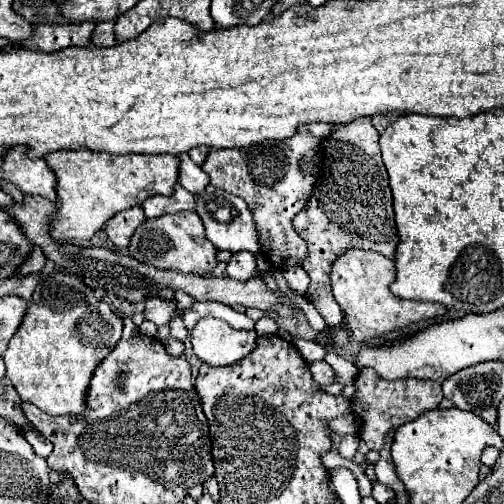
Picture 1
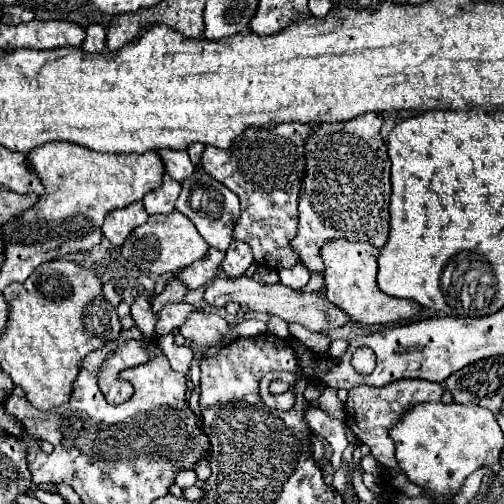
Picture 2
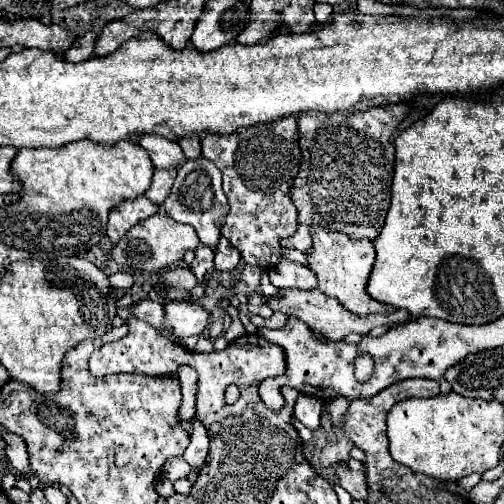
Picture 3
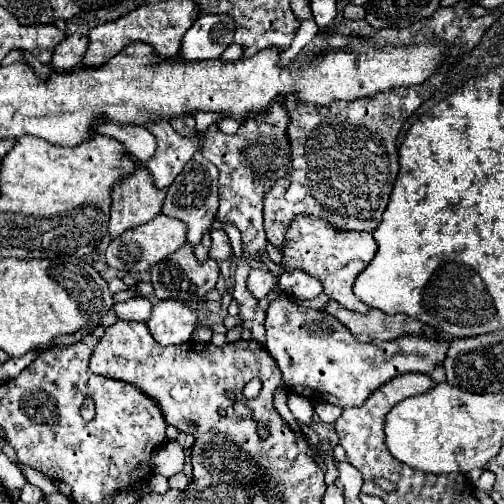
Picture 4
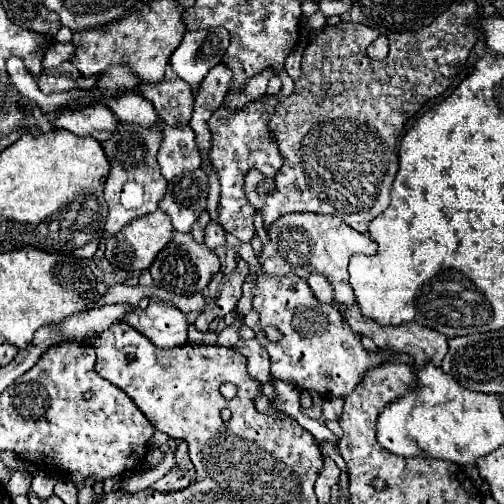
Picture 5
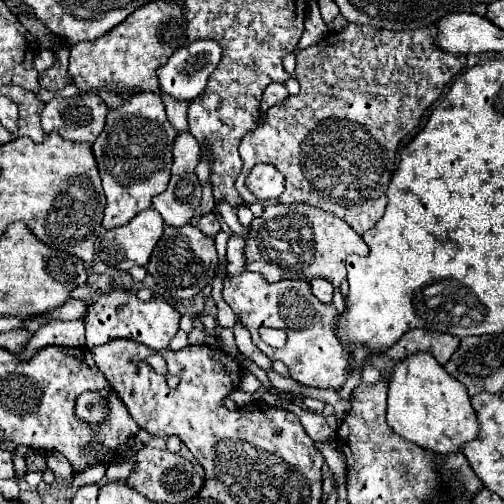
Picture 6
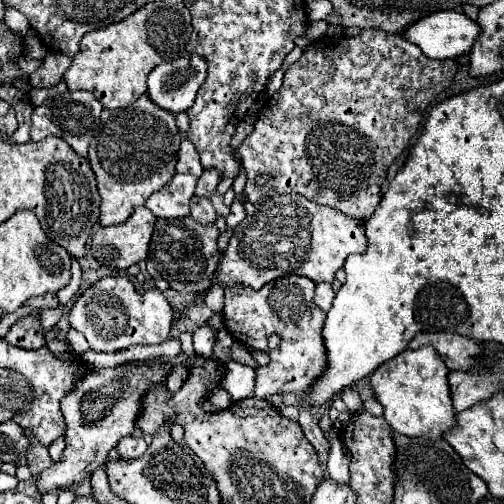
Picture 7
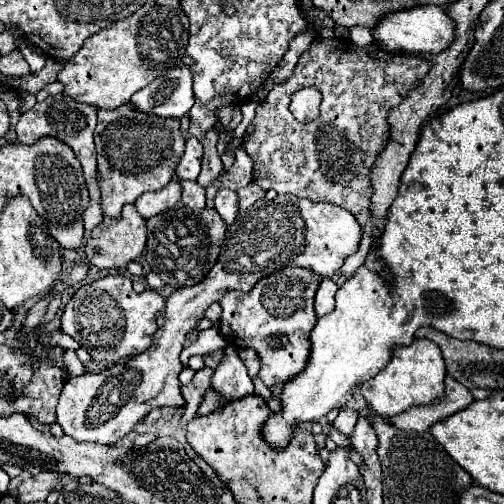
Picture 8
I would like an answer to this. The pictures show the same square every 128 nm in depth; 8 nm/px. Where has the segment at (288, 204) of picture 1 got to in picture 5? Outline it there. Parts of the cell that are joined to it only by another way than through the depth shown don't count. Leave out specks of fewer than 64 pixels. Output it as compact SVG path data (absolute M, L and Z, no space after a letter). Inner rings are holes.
M280 92L278 96L266 98L266 100L264 98L256 100L248 106L244 106L238 114L230 114L224 106L220 106L218 112L214 112L212 118L208 120L208 126L212 132L212 148L208 152L208 158L210 158L210 166L214 168L214 172L218 174L218 180L220 180L220 224L226 232L234 234L240 242L250 244L250 240L256 236L256 228L254 228L256 208L248 202L246 192L244 192L246 174L252 168L256 168L264 176L272 178L284 164L278 144L268 128L274 108L284 96L286 94Z

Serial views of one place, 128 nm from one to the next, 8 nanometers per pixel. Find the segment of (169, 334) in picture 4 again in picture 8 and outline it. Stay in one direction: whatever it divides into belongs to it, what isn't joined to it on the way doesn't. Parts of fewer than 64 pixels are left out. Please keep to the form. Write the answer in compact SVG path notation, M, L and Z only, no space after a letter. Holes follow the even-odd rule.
M106 276L82 286L72 296L62 314L62 332L88 348L94 362L116 362L136 356L152 344L152 336L158 330L158 318L162 314L164 298L156 290L136 294L130 278Z

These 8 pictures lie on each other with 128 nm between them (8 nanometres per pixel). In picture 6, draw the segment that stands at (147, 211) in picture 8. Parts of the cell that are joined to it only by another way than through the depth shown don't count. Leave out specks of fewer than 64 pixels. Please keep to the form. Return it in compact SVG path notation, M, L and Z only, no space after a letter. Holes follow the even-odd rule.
M196 174L172 176L168 188L154 198L154 208L162 214L168 226L184 226L200 206L202 186Z

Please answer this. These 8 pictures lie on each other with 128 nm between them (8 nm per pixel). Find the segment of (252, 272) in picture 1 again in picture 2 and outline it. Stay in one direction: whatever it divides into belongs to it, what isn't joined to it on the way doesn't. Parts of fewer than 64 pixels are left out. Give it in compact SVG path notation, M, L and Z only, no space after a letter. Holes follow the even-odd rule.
M234 240L230 248L226 250L226 258L222 262L222 268L228 278L240 278L248 270L248 266L254 262L252 248L240 240Z

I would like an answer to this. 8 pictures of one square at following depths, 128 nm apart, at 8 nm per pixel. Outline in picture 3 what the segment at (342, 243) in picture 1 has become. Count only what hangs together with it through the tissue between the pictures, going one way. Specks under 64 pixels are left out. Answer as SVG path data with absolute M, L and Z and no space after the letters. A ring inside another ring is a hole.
M390 104L388 108L370 108L368 112L358 112L356 116L316 116L314 112L308 112L308 116L298 116L298 144L302 150L302 164L298 176L294 178L290 196L298 208L300 224L294 236L280 242L282 248L296 248L308 254L308 250L312 248L312 226L346 228L346 234L354 240L374 240L380 234L390 208L390 184L394 174L394 146L390 142L390 136L402 122L406 110L406 104Z

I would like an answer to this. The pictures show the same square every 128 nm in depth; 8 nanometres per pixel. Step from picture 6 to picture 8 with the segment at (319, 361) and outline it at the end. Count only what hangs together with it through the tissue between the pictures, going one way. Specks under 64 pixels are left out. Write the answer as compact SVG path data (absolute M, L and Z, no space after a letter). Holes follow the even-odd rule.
M284 268L262 278L252 292L244 294L240 290L228 290L222 300L220 334L234 348L254 348L262 360L258 378L268 386L284 386L288 380L296 378L308 364L310 358L310 332L318 322L314 312L314 294L320 284L320 276L308 272L306 268ZM270 336L276 336L280 346L270 346Z

